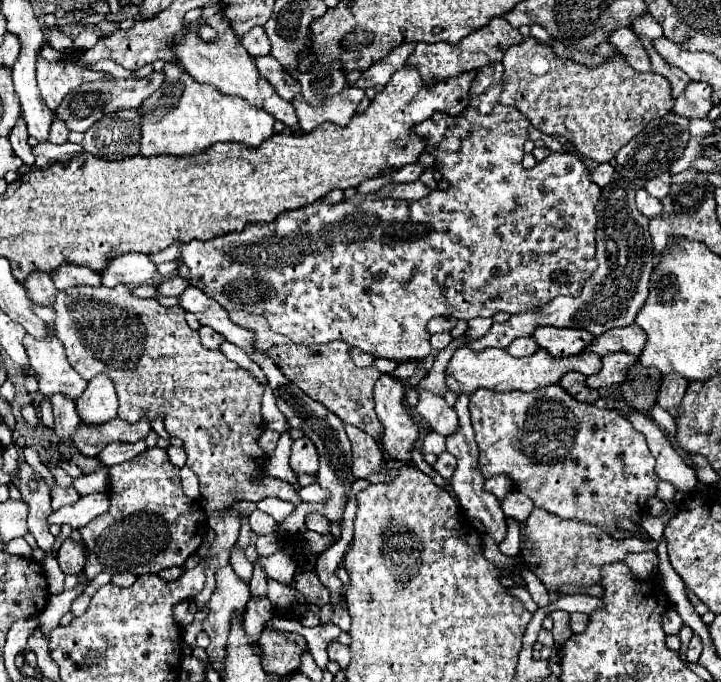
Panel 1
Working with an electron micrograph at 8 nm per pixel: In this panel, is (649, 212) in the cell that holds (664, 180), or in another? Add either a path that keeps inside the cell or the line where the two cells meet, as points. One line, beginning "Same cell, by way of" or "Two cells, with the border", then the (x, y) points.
Two cells, with the border (645, 188), (648, 191), (648, 194), (651, 194), (653, 197), (656, 197), (657, 199), (661, 200)

